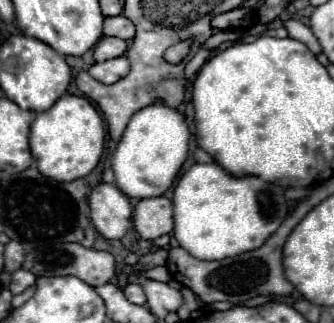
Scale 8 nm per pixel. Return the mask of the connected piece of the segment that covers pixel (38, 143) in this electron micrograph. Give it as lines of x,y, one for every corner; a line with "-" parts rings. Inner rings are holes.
72,94
60,96
48,110
40,112
34,118
30,126
30,150
40,174
44,174
46,178
56,178
56,182
72,182
76,178
90,174
96,168
104,150
104,122
98,110
84,96
72,96

